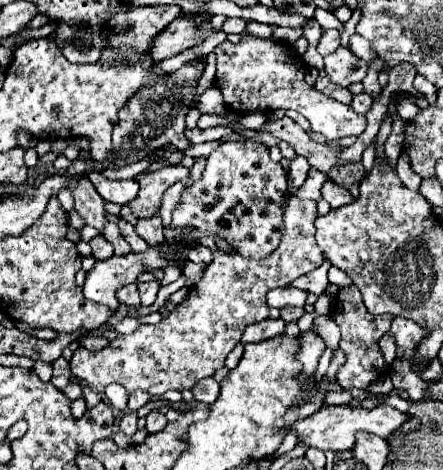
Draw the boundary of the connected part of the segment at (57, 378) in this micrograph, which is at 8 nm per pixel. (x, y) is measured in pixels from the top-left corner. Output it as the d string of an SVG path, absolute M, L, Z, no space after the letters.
M58 358L52 366L54 366L54 374L52 374L52 380L50 380L50 382L52 382L56 388L64 390L66 384L70 382L70 366L68 366L68 362L66 362L64 358Z

